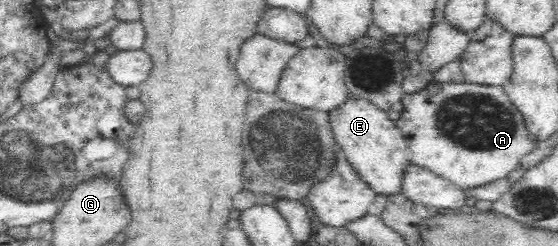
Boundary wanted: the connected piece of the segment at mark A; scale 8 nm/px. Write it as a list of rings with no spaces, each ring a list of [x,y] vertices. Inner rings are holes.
[[[460,81],[459,83],[435,83],[430,82],[425,89],[413,94],[404,94],[401,97],[403,109],[400,112],[398,119],[398,126],[403,135],[406,137],[406,142],[411,151],[410,161],[420,167],[428,169],[432,173],[435,173],[438,177],[448,180],[453,183],[459,189],[467,189],[467,187],[477,187],[479,185],[485,185],[489,181],[495,181],[499,179],[507,178],[507,175],[511,171],[520,166],[520,160],[522,157],[529,153],[534,147],[533,137],[530,137],[526,133],[524,128],[524,121],[521,112],[506,98],[502,86],[486,86],[479,84],[470,84]]]

